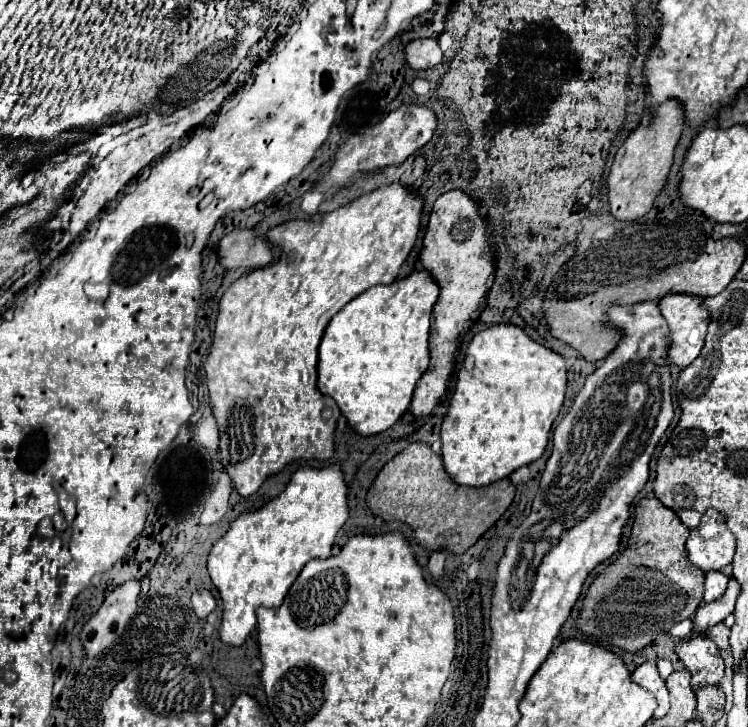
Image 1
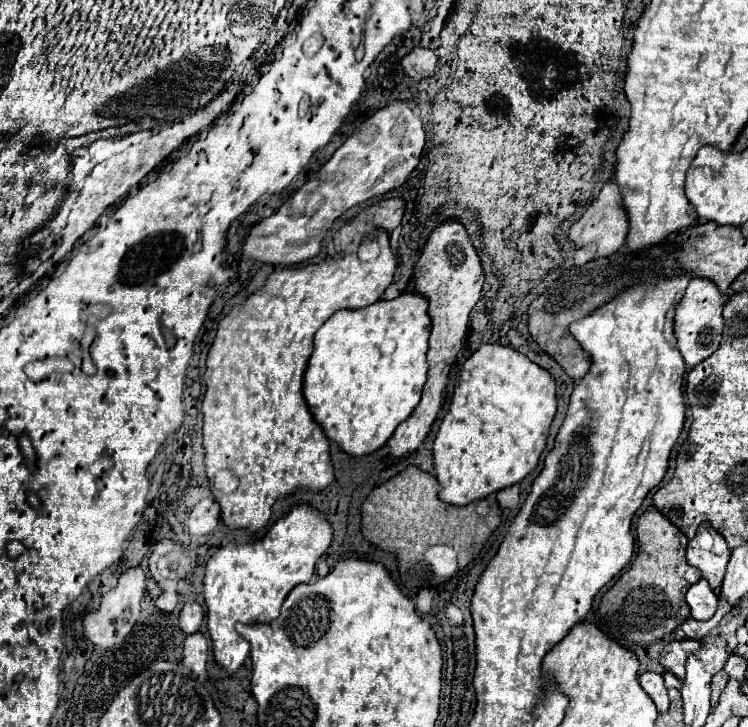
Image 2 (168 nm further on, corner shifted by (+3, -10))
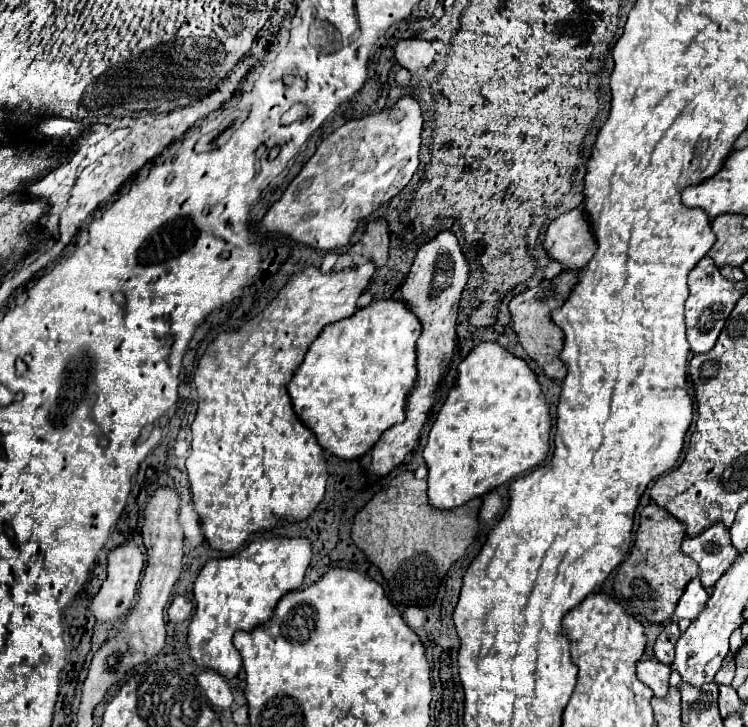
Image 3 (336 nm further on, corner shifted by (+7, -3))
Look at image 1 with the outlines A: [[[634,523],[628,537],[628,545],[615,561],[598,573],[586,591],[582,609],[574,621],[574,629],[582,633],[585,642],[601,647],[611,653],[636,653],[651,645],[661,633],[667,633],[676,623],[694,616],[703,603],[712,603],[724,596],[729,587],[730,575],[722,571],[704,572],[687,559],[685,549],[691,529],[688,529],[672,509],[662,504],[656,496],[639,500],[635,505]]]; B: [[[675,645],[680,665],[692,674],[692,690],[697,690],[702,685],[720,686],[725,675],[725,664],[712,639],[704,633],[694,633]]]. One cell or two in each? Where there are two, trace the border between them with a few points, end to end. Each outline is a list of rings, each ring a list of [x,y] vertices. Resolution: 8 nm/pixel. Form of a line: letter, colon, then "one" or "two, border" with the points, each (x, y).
A: two, border (705, 572), (704, 587), (703, 602)
B: one

